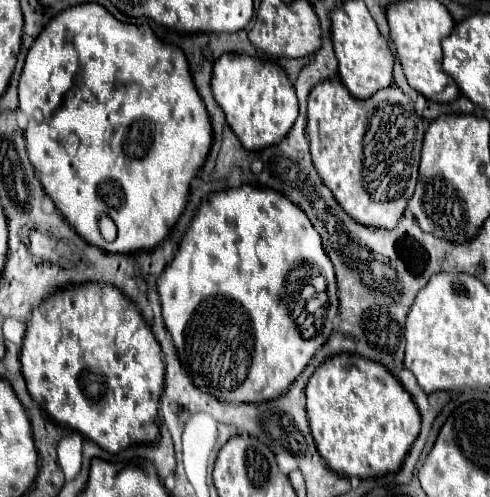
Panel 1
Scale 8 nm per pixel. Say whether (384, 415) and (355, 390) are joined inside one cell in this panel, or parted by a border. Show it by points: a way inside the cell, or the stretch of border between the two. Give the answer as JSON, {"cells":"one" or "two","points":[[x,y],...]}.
{"cells":"one","points":[[372,406]]}

